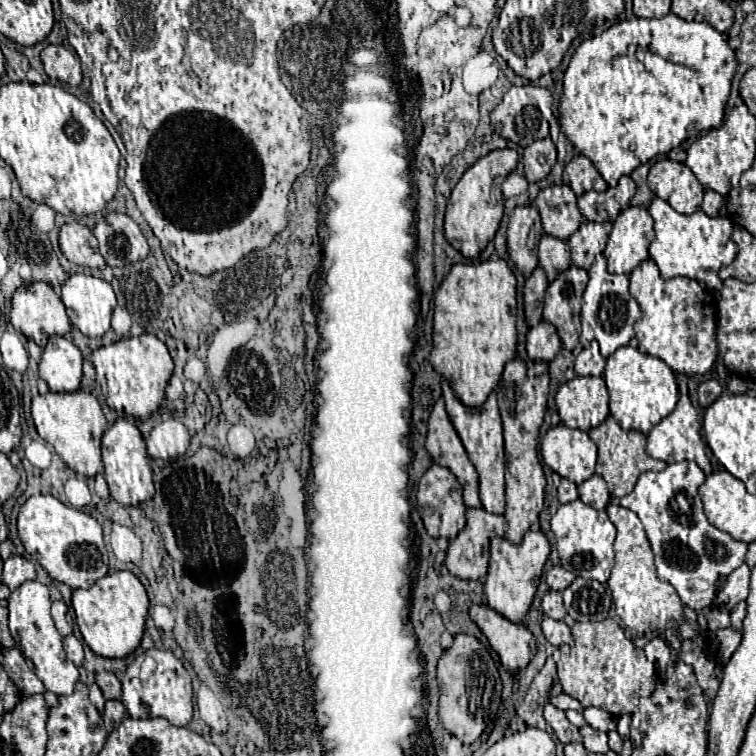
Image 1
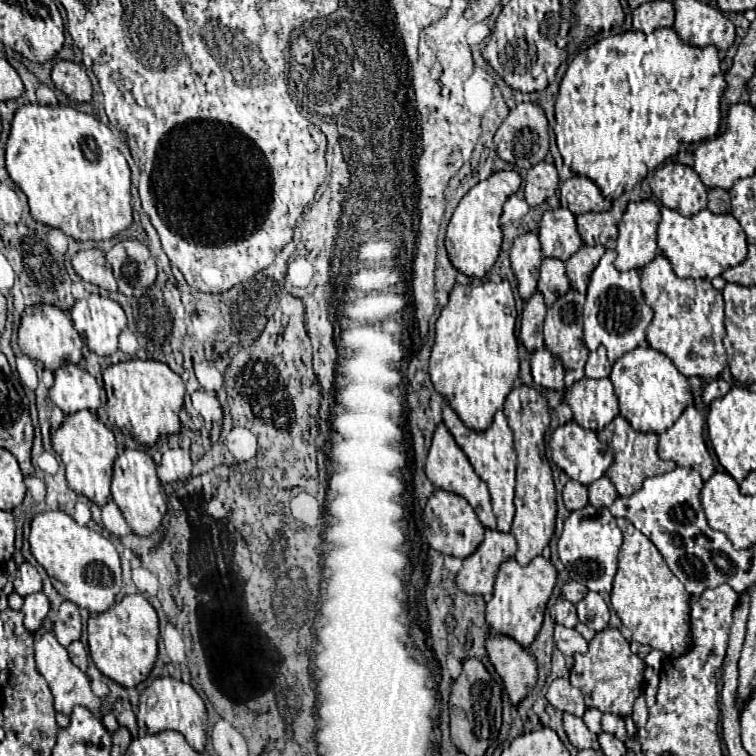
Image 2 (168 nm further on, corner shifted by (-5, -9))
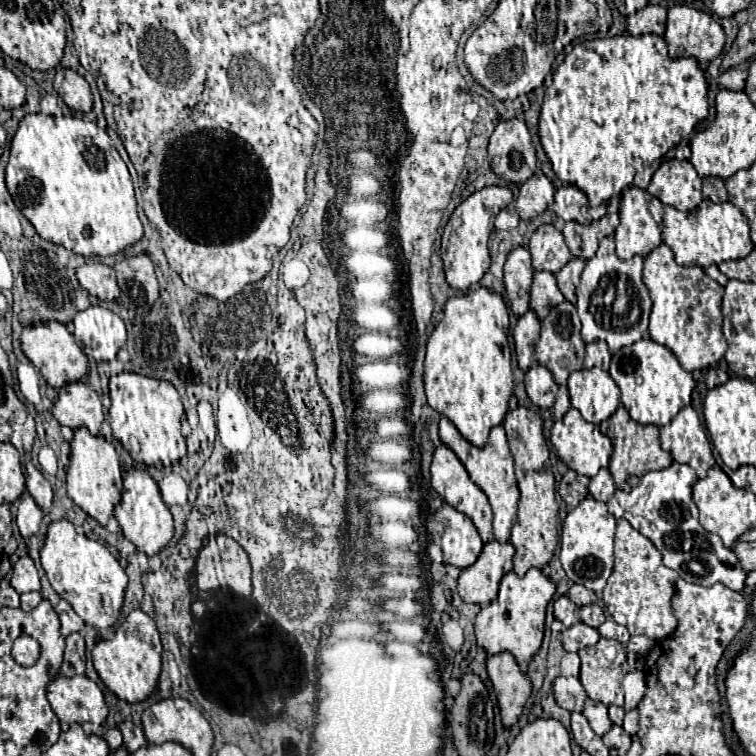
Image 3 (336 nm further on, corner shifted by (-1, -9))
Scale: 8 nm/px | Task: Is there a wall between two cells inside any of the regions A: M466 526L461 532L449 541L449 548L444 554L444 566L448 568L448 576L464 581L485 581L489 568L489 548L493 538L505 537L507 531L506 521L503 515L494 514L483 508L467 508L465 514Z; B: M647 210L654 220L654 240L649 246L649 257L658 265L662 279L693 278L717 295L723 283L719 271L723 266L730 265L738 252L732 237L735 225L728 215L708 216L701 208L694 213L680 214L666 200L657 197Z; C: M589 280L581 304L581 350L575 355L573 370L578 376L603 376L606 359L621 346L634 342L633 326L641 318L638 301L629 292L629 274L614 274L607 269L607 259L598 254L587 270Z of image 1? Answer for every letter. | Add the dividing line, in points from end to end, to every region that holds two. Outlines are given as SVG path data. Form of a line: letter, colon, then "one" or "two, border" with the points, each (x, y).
A: one
B: one
C: two, border (582, 348), (587, 347), (594, 340), (600, 352), (606, 358)

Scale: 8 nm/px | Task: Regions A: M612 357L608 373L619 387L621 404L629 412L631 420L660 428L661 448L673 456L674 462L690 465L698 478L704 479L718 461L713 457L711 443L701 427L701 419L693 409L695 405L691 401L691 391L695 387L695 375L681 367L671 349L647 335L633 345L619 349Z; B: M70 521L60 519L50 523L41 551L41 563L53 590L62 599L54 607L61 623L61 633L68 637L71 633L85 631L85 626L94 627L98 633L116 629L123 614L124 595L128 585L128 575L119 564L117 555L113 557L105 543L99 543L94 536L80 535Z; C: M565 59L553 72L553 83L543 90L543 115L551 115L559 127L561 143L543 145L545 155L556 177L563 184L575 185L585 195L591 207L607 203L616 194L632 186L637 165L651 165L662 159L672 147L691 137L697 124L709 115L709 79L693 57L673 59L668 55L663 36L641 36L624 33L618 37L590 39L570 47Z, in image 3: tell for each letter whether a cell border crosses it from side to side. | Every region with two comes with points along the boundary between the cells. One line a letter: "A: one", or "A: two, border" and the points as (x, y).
A: two, border (692, 405), (686, 405), (671, 420), (659, 427)
B: two, border (62, 598), (70, 605), (85, 625)
C: one

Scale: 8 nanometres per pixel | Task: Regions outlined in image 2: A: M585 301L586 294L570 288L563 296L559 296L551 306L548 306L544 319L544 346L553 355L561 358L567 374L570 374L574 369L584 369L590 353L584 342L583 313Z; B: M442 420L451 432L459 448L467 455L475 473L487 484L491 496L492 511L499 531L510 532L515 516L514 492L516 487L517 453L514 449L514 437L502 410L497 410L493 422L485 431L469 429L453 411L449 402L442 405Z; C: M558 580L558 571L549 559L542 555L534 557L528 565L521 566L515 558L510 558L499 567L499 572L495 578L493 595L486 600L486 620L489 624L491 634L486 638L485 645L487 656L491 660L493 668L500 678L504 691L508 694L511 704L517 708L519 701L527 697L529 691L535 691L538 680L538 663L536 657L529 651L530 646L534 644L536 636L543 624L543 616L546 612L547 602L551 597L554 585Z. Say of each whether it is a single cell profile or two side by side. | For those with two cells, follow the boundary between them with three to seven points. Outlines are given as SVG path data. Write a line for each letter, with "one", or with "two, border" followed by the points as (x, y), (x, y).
A: one
B: one
C: two, border (491, 633), (495, 632), (512, 636), (528, 649)

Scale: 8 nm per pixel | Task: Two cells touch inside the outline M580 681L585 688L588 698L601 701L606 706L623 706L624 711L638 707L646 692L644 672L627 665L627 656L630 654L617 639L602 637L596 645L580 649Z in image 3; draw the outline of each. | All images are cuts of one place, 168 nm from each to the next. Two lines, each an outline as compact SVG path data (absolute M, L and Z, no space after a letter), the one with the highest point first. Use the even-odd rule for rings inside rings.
M602 637L596 645L580 649L578 655L580 658L580 681L588 698L601 701L606 706L623 706L622 682L632 667L631 663L627 665L627 656L630 657L630 654L623 644L617 639Z
M634 666L631 667L631 670L627 672L626 677L623 679L622 688L624 692L624 711L638 707L646 692L644 672Z

